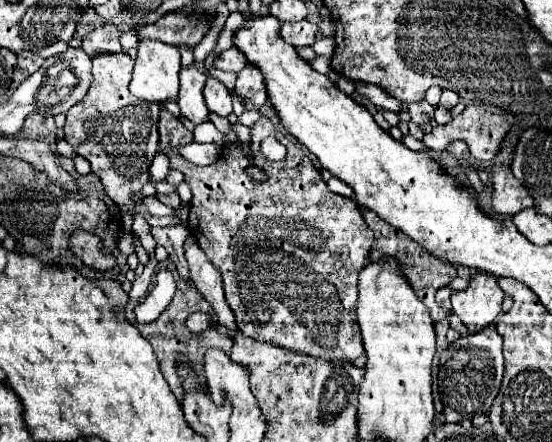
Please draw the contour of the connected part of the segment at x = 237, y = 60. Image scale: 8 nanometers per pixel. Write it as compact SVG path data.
M235 46L223 50L217 60L215 60L215 68L221 68L221 70L231 70L231 72L239 72L243 66L245 66L247 58L243 56L241 50L237 50Z

